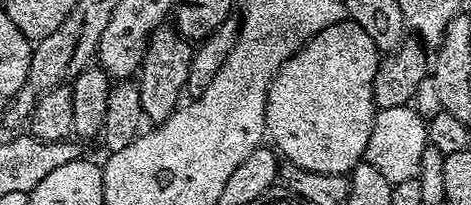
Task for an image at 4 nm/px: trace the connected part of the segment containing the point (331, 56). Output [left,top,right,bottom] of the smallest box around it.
[266,18,380,174]

